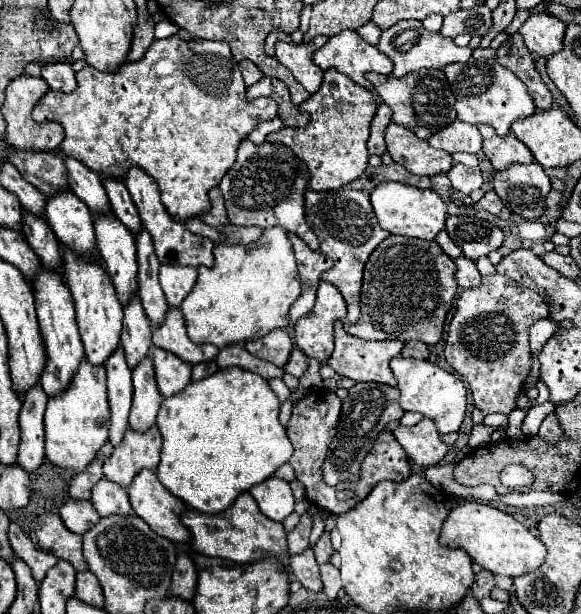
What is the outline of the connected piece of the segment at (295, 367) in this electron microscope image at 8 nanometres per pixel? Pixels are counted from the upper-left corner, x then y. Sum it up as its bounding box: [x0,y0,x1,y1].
[283,348,307,378]

